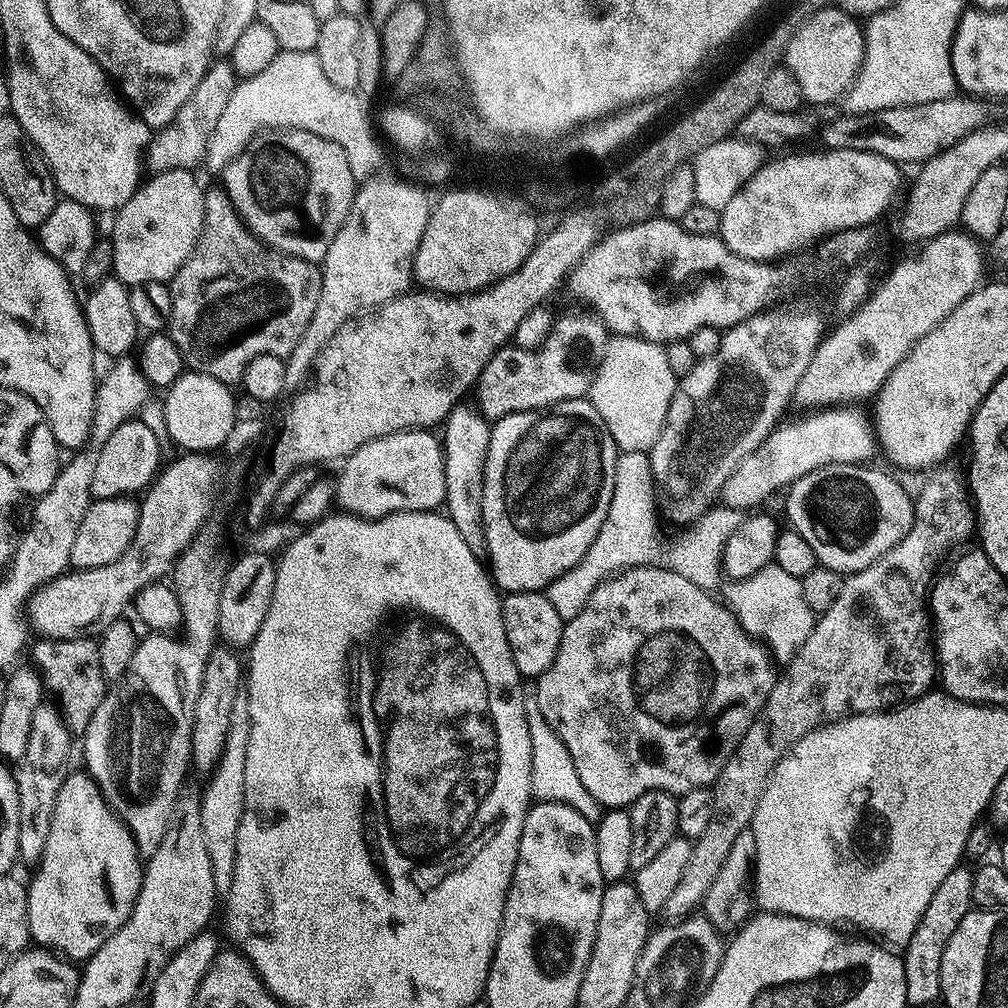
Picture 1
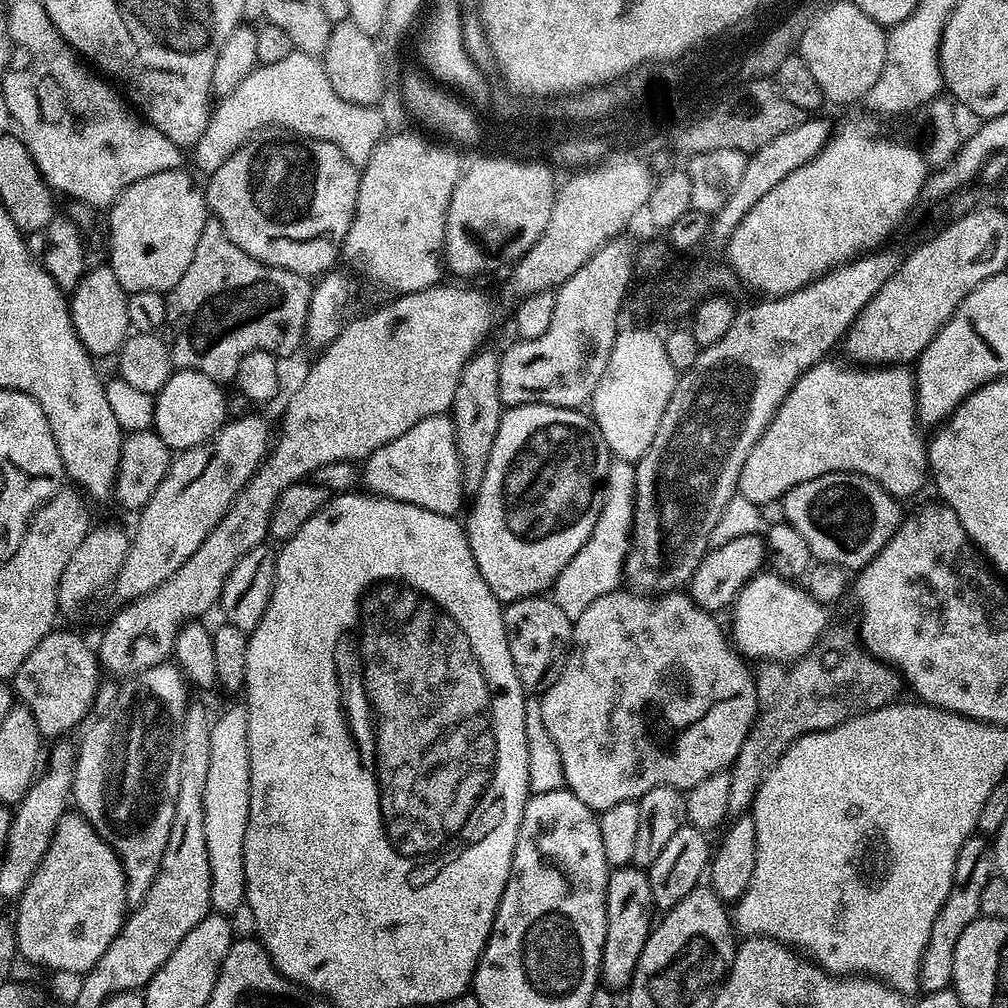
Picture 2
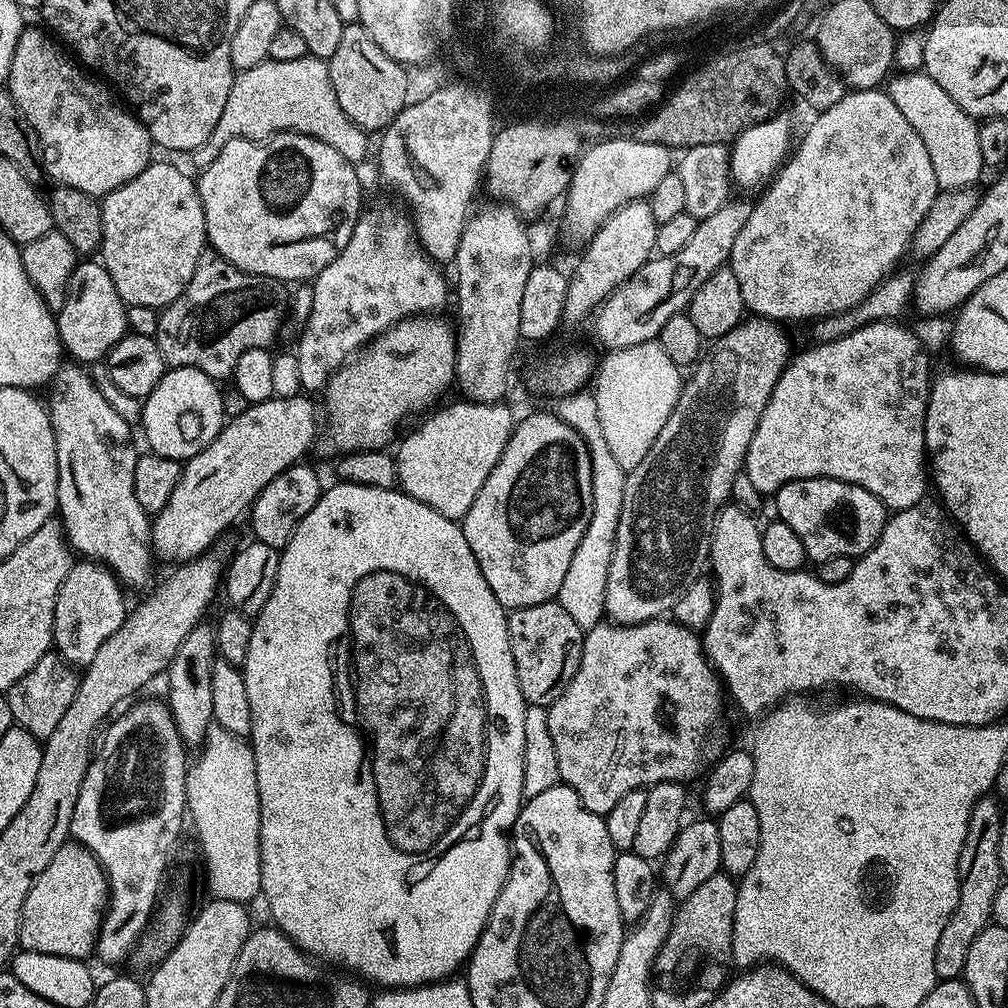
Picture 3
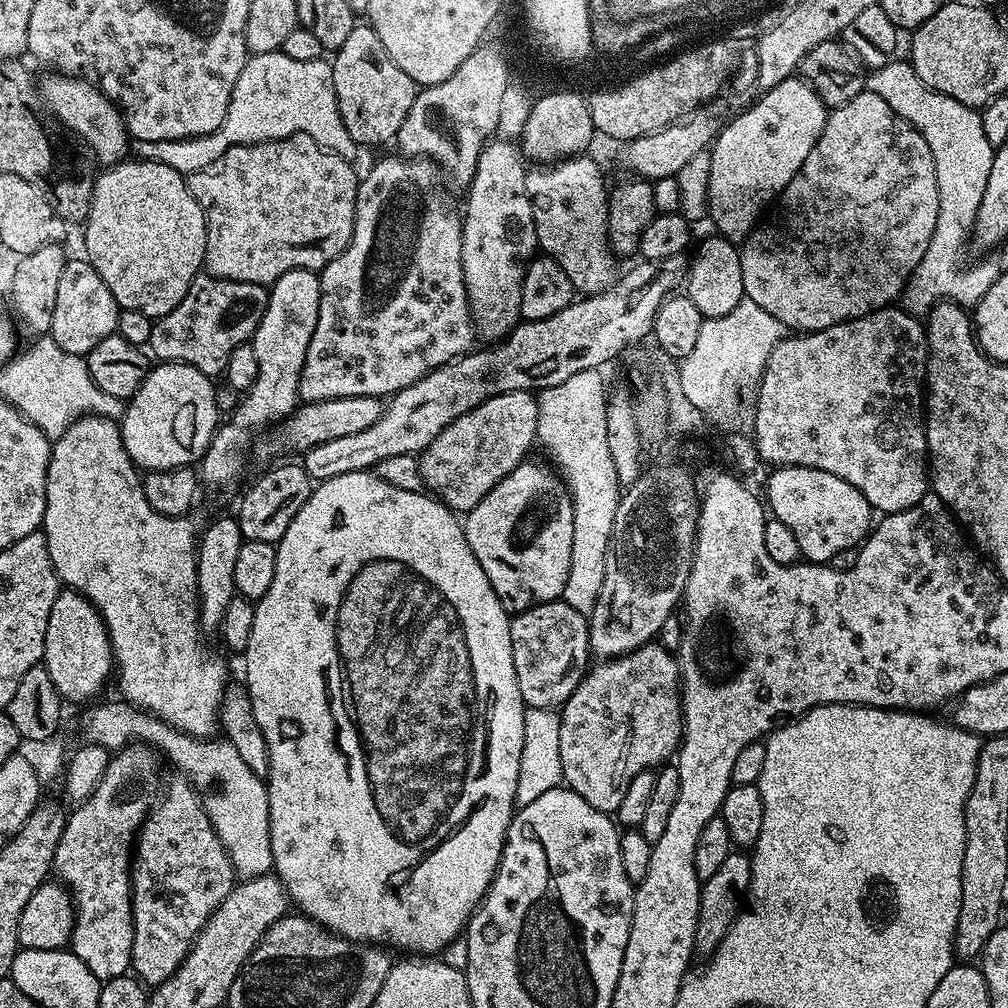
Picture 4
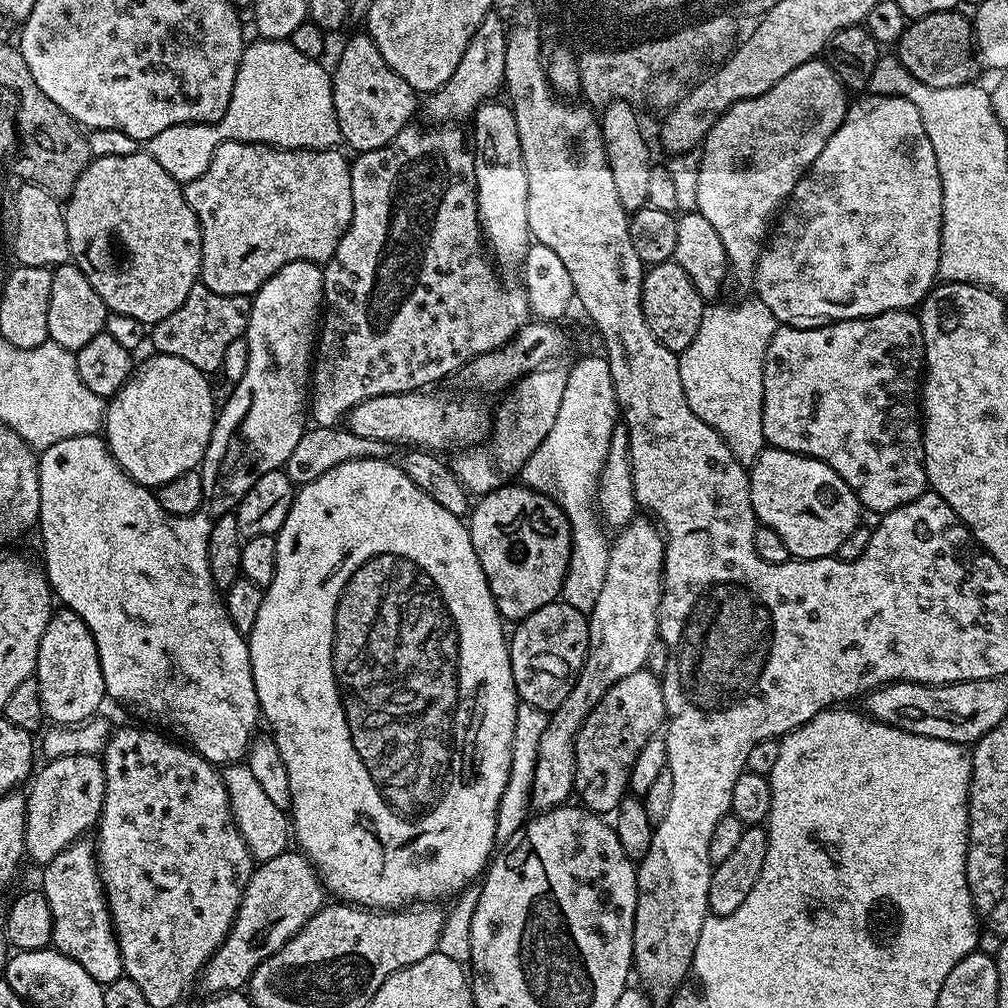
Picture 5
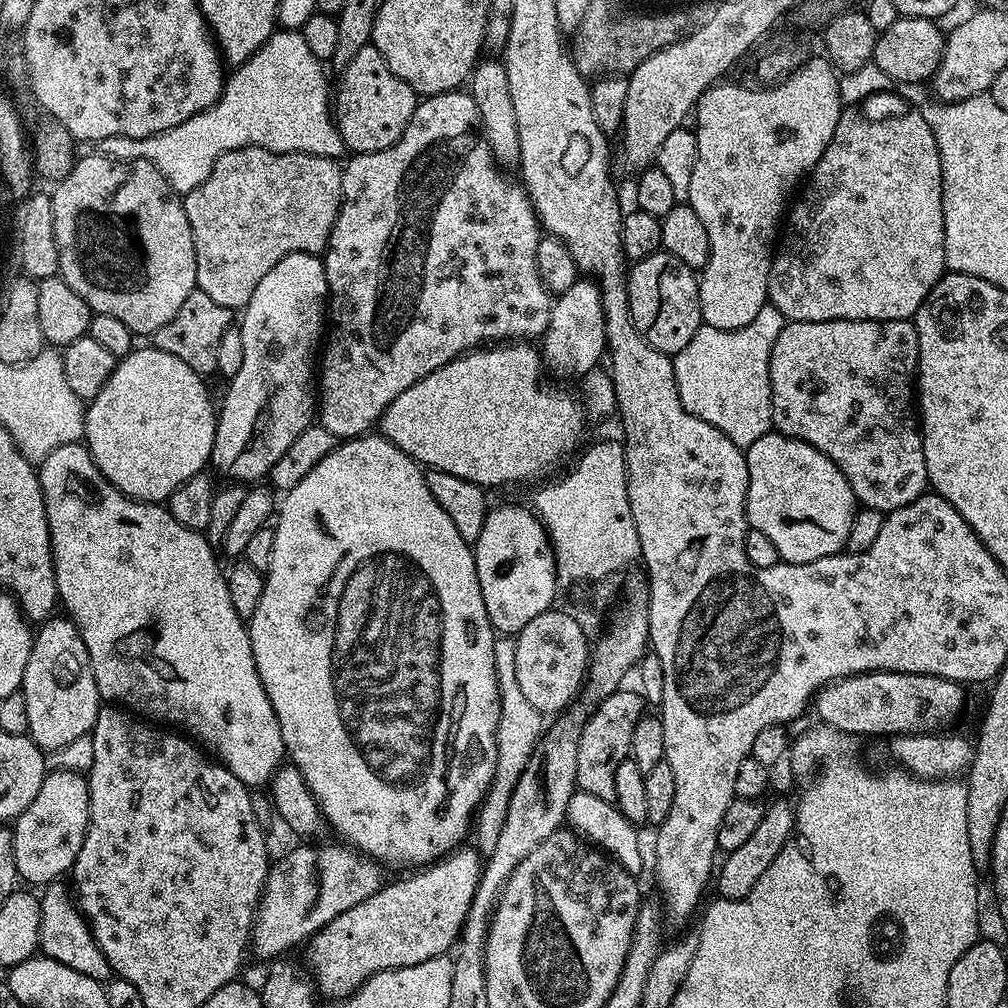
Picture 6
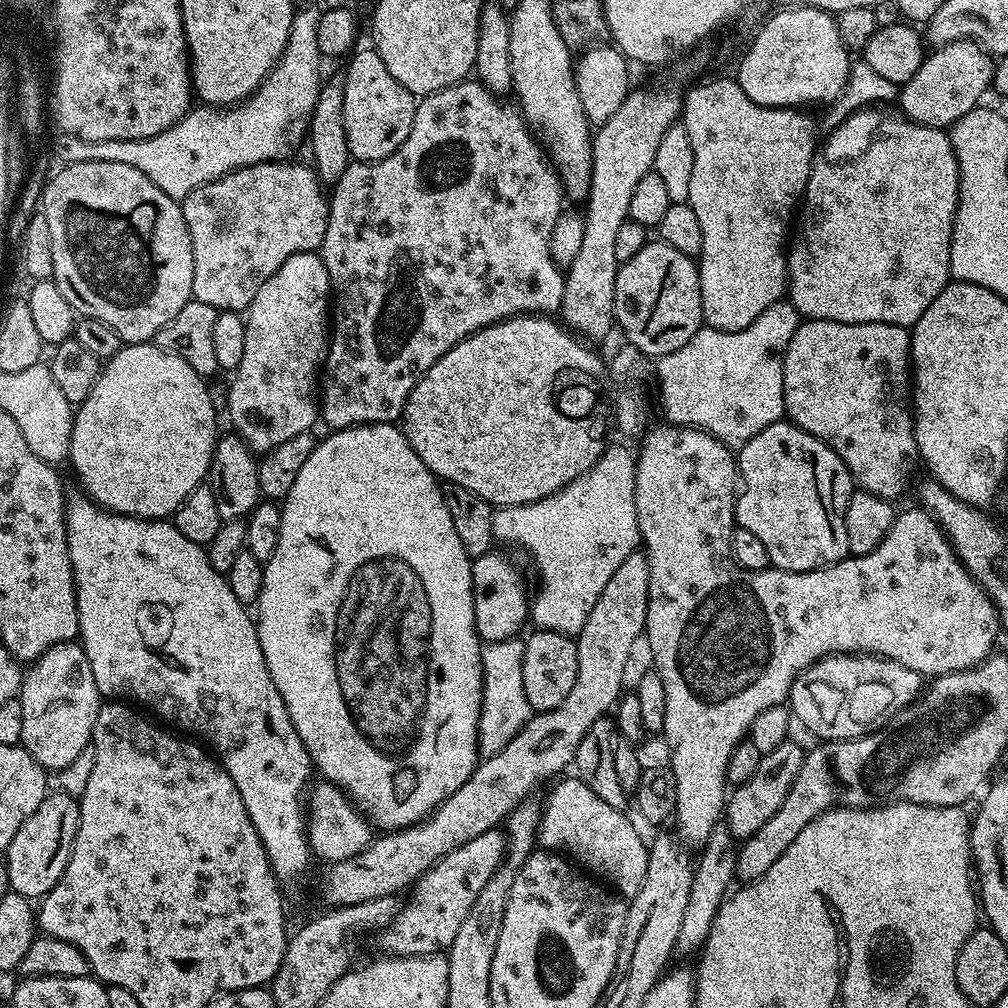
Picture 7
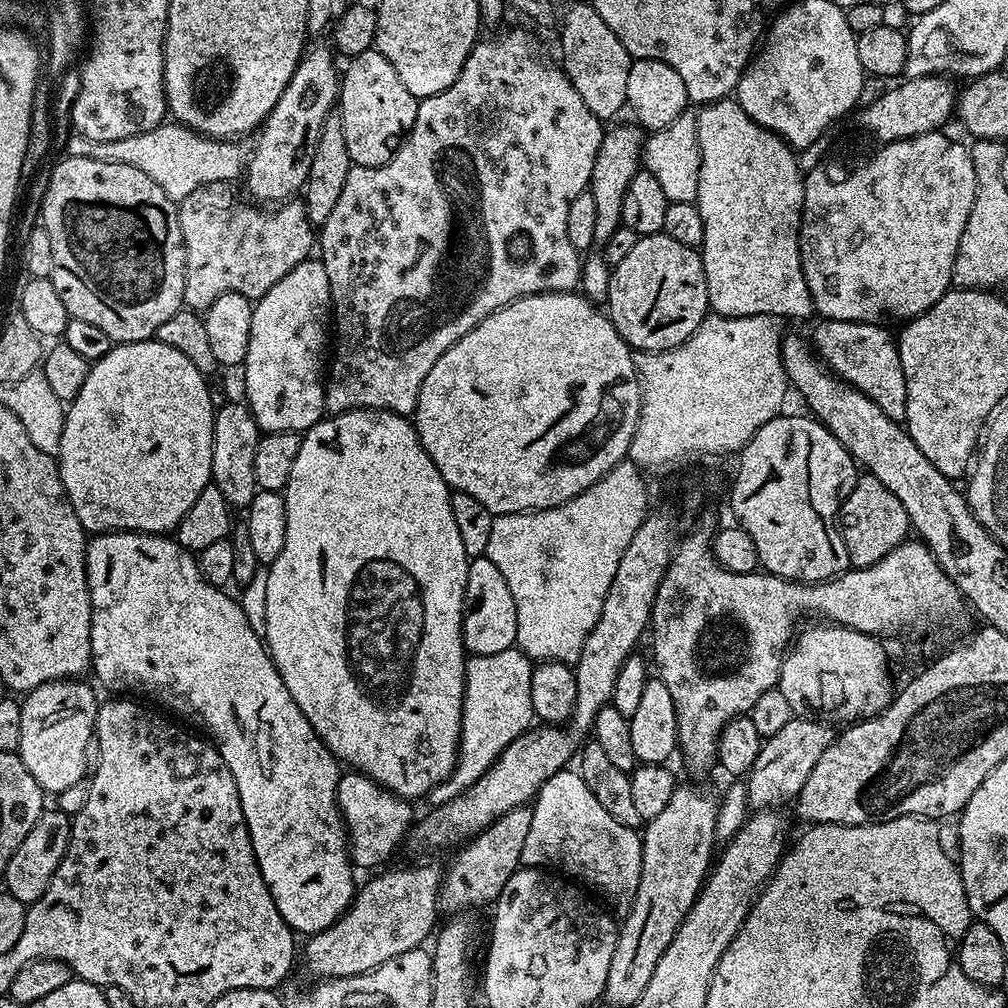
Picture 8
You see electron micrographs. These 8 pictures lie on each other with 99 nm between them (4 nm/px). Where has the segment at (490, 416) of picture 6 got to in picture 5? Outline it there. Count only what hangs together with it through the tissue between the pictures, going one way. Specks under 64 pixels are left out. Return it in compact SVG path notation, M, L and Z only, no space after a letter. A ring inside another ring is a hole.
M421 390L419 392L399 392L398 394L382 394L378 398L366 398L366 402L362 402L358 406L354 406L348 411L346 417L346 427L349 432L358 434L358 438L366 438L367 440L373 440L374 442L382 442L389 446L395 446L395 444L408 444L404 446L411 446L416 450L427 450L430 452L435 452L437 454L444 454L447 448L452 448L451 450L463 450L473 444L479 443L485 434L489 431L490 420L489 417L484 417L484 412L475 404L472 400L455 400L452 396L435 396L435 391L432 390Z

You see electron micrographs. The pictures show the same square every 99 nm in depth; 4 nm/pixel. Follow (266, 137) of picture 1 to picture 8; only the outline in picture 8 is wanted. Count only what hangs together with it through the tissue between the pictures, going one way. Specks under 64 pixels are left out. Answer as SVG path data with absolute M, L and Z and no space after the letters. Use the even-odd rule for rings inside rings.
M227 180L222 182L210 182L209 184L203 184L198 186L194 190L190 190L190 194L186 194L186 198L179 201L178 204L178 222L182 226L182 238L184 239L184 249L186 250L186 266L184 267L184 308L193 312L205 313L208 308L214 302L214 298L218 298L222 294L242 294L248 300L257 302L262 299L268 290L279 279L282 279L290 272L294 270L296 266L302 261L309 259L313 255L314 245L317 243L318 236L314 231L314 225L310 222L310 218L306 218L306 210L303 203L299 199L293 198L287 202L281 203L273 212L263 212L263 207L257 206L255 203L247 202L248 204L239 204L236 201L236 196L232 193L233 185Z

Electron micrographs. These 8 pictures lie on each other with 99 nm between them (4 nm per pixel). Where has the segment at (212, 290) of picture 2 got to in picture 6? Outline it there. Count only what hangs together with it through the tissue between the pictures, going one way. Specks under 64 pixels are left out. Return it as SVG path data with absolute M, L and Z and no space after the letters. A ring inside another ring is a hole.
M199 290L186 294L186 302L178 306L178 314L166 322L156 332L151 333L150 340L155 348L166 354L174 354L181 362L186 362L190 370L194 370L201 378L213 375L218 366L218 342L222 342L222 334L226 334L228 328L233 327L233 309L226 306L218 306L210 294Z

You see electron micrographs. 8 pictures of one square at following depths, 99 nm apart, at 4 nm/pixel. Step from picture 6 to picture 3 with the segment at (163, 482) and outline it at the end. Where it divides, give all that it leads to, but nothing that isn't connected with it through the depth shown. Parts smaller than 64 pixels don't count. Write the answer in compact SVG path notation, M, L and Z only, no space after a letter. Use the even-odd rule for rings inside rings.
M169 367L158 386L142 400L142 429L148 439L147 447L159 456L183 462L210 446L226 423L220 388L221 385L202 374L202 370Z

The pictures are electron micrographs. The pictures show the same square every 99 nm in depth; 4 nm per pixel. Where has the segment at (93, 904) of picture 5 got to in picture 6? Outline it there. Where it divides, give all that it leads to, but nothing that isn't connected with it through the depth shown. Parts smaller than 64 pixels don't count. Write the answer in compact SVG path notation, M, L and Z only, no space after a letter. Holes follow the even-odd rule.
M53 882L43 889L44 896L40 902L40 946L39 951L49 956L54 962L62 962L62 966L70 966L70 970L78 970L78 974L86 974L86 978L104 982L113 975L112 968L106 962L106 954L96 945L92 936L92 928L83 912L76 907L73 893L64 882Z

